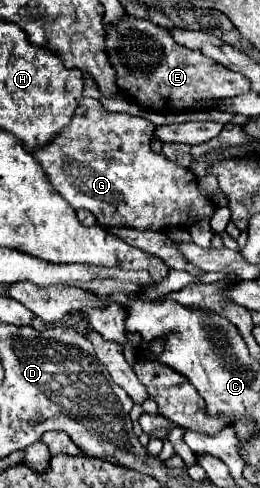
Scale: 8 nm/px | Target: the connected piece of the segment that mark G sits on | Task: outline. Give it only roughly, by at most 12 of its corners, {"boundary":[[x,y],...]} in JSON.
{"boundary":[[82,98],[30,154],[104,226],[190,228],[196,176],[156,126]]}

